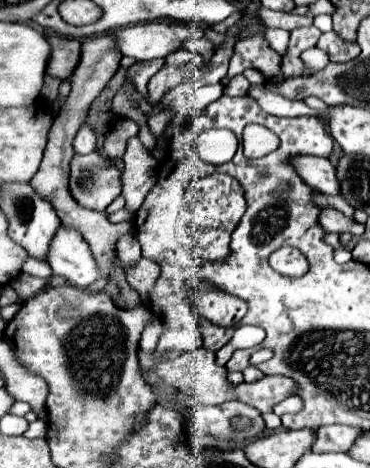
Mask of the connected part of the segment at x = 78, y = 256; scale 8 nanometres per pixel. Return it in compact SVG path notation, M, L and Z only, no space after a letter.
M61 225L51 239L47 263L51 265L53 275L65 277L77 287L89 287L101 279L101 269L93 259L87 241L77 229L67 225Z

